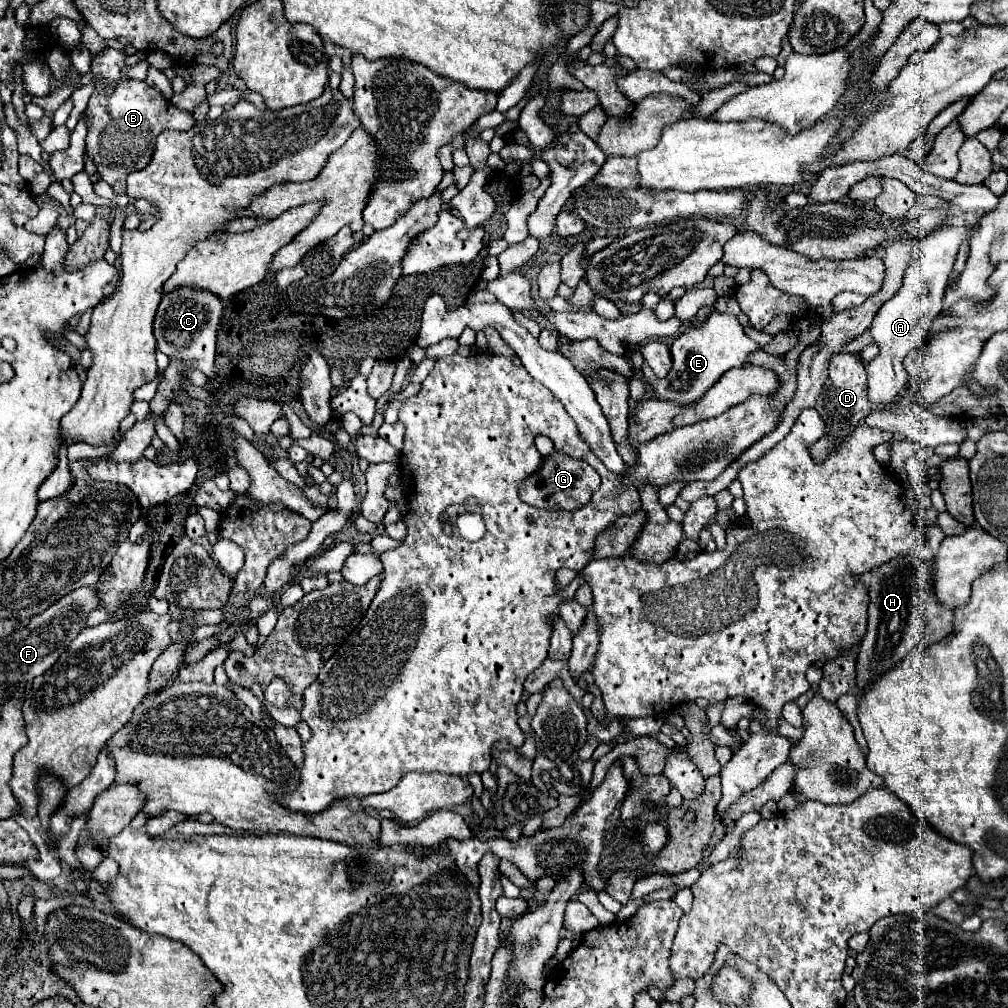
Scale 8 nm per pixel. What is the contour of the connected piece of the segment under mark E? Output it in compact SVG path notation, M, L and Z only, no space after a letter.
M712 312L708 320L696 328L684 330L672 344L672 368L664 378L658 378L646 364L642 366L642 372L646 376L648 388L656 394L658 400L670 400L680 406L692 406L708 388L712 388L718 378L728 372L734 366L742 366L748 354L760 350L760 344L748 338L738 322L736 316L730 314L718 314Z

